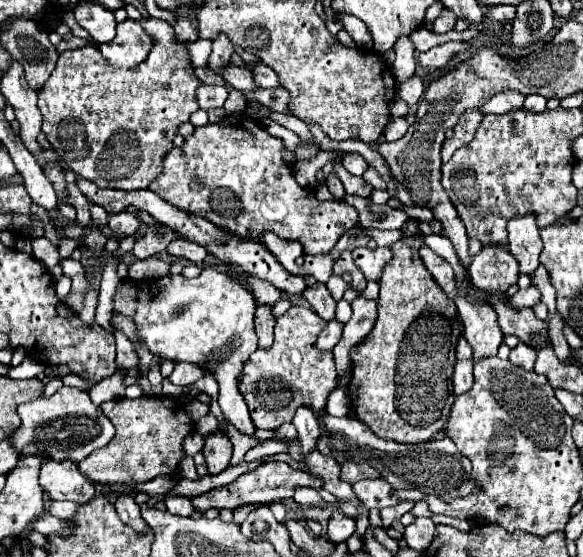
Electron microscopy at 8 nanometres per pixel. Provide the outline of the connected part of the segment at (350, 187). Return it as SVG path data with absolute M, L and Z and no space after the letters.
M340 159L332 161L332 167L334 167L334 173L338 175L338 179L342 181L346 193L352 193L352 195L362 195L362 197L368 197L370 195L370 185L366 185L366 181L362 177L354 177L352 173L348 173L342 165Z

